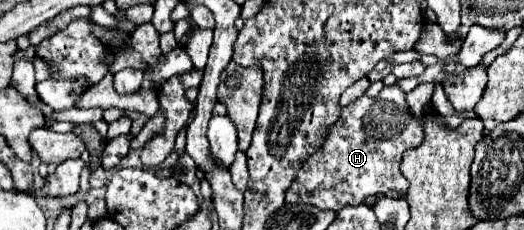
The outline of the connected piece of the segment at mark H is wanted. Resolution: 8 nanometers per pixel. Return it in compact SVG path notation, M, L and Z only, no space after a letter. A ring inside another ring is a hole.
M399 85L383 87L383 91L377 97L361 95L347 107L343 107L339 121L333 125L329 135L325 137L323 147L313 153L313 157L307 159L307 163L299 169L293 185L285 193L287 203L311 203L321 209L333 209L339 211L345 205L361 205L369 195L383 195L387 191L399 191L401 197L405 197L409 183L401 175L401 155L407 149L415 149L421 145L425 133L423 133L423 121L415 119L411 115L411 109L405 101L405 93Z

